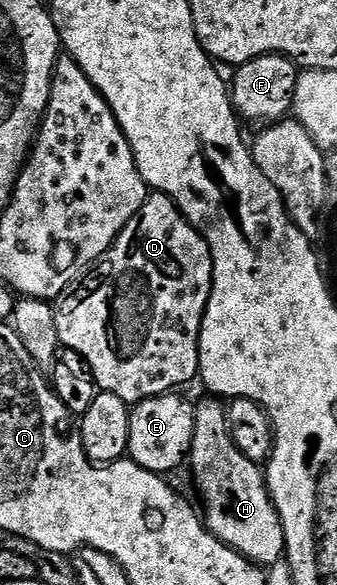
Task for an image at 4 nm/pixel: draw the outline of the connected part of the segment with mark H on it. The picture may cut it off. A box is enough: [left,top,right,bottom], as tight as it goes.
[188,400,286,568]

